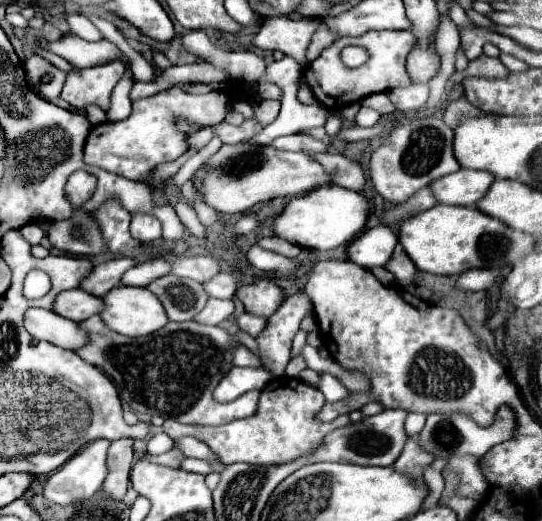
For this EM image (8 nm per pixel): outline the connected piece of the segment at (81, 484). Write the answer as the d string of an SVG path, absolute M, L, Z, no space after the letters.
M98 439L98 441L88 443L74 457L70 457L58 471L54 471L48 477L46 487L44 487L44 497L48 501L52 501L52 503L58 503L58 505L70 505L70 503L80 501L80 499L90 499L102 487L102 483L104 483L104 479L108 475L108 469L106 469L108 445L110 445L110 441Z

